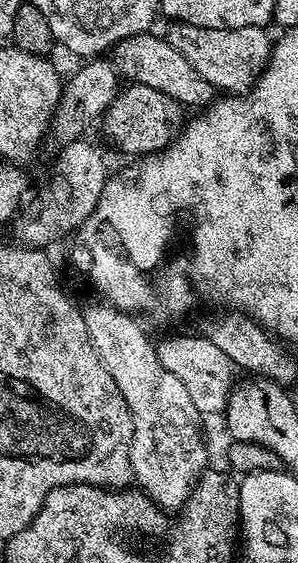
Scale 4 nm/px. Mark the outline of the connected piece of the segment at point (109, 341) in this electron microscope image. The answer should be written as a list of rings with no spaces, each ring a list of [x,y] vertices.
[[[104,299],[84,306],[83,312],[95,355],[99,355],[111,379],[115,379],[115,387],[123,391],[123,399],[127,399],[131,411],[131,467],[136,484],[161,509],[180,511],[208,466],[205,464],[209,461],[209,453],[201,434],[203,415],[195,407],[191,395],[187,395],[187,387],[159,363],[156,344],[152,340],[149,342],[136,316],[116,309]]]

